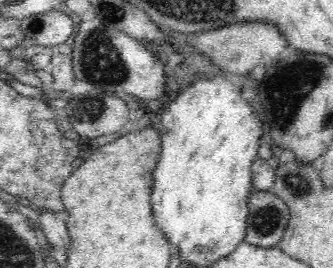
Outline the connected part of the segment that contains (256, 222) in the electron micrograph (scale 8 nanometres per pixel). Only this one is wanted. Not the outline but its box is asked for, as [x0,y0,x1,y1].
[244,190,288,247]

